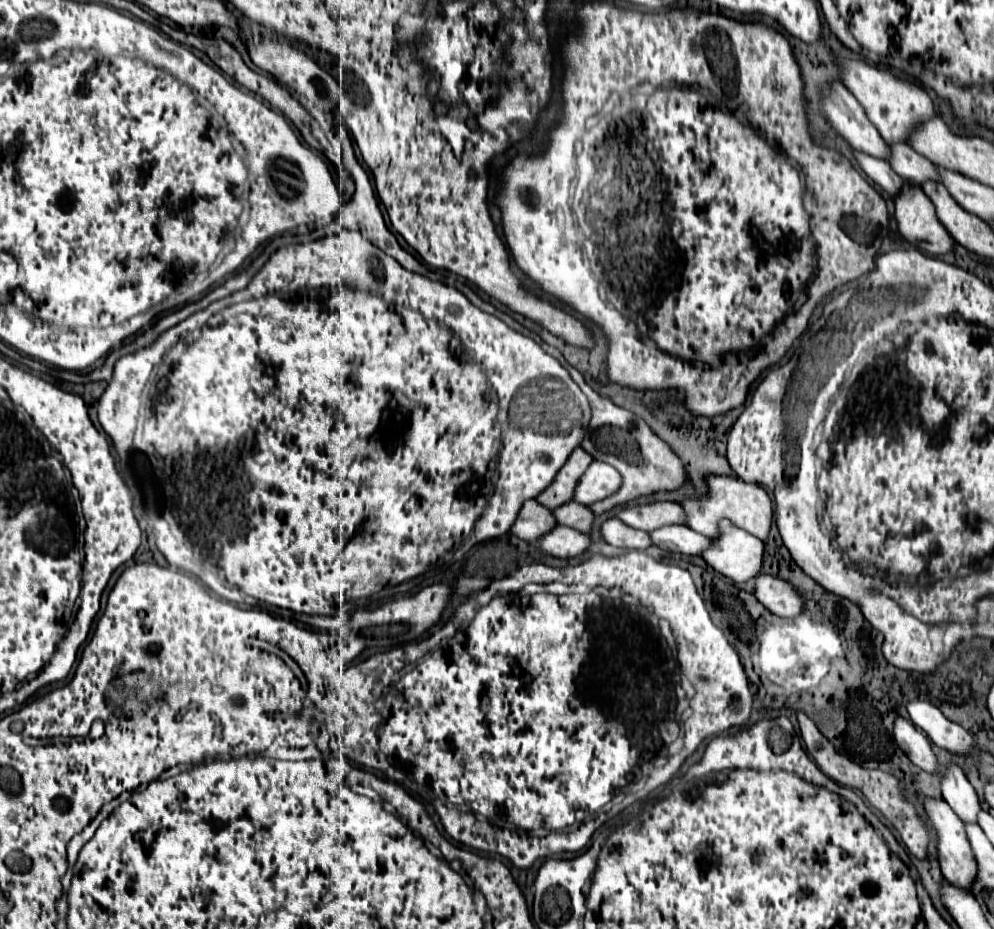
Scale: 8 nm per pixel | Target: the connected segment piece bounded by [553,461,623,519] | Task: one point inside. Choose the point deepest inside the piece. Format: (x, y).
(601, 480)

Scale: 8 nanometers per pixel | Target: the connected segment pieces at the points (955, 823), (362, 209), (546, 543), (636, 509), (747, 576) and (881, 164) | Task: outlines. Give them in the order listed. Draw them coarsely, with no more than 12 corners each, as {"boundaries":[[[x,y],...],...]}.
{"boundaries":[[[941,799],[917,801],[937,835],[947,881],[971,891],[977,861],[963,821]],[[343,137],[343,165],[355,193],[337,221],[357,229],[405,269],[437,275],[403,251],[385,227],[365,169]],[[559,525],[537,545],[555,557],[579,557],[591,537]],[[669,501],[627,505],[617,517],[647,533],[687,525],[681,505]],[[721,521],[703,559],[735,583],[761,573],[765,545]],[[853,151],[865,175],[891,197],[905,181],[867,153]]]}

